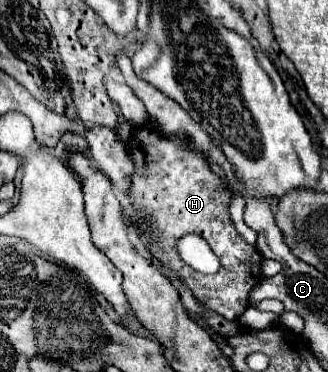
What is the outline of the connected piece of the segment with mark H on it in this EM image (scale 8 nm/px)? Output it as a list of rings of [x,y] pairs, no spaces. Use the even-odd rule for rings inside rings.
[[[152,125],[134,127],[128,143],[130,157],[136,165],[136,171],[130,177],[130,217],[138,229],[138,239],[144,251],[164,269],[174,269],[180,281],[192,289],[196,301],[206,305],[202,307],[204,311],[214,311],[226,321],[236,323],[248,307],[252,287],[260,281],[262,255],[254,245],[248,245],[240,237],[230,221],[230,187],[210,171],[208,159],[202,153],[190,151],[182,141],[186,139],[180,133],[164,135]],[[186,233],[200,233],[208,241],[222,263],[222,271],[200,275],[190,267],[190,273],[186,273],[186,263],[176,251],[176,241]]]

